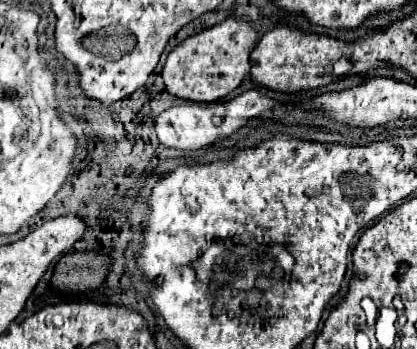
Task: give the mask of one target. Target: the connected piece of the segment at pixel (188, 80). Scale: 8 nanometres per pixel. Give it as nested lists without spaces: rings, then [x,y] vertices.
[[[230,16],[224,22],[206,28],[182,40],[166,58],[162,78],[172,96],[186,100],[212,102],[230,94],[250,74],[250,54],[258,46],[258,30],[246,18]]]

